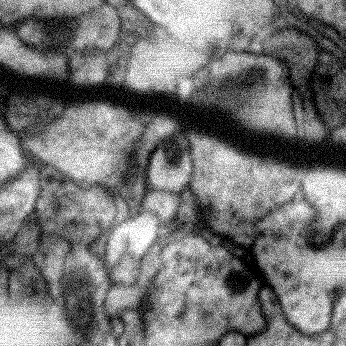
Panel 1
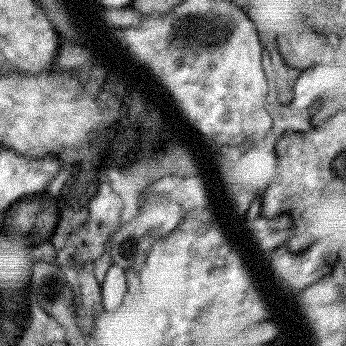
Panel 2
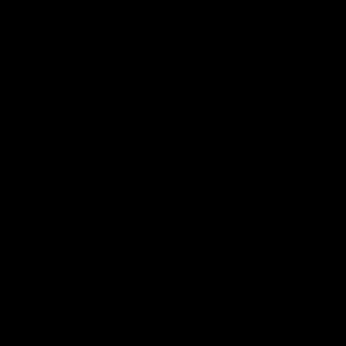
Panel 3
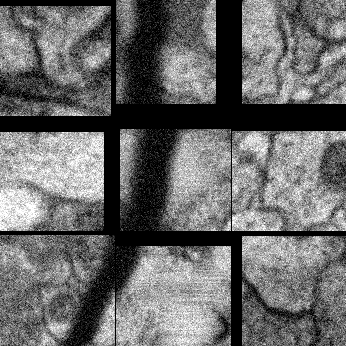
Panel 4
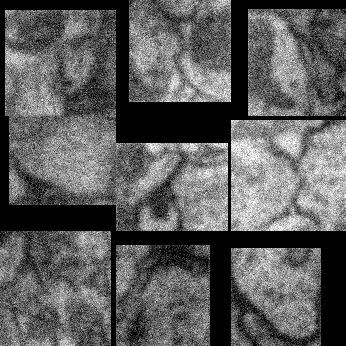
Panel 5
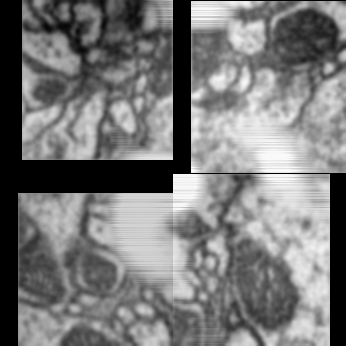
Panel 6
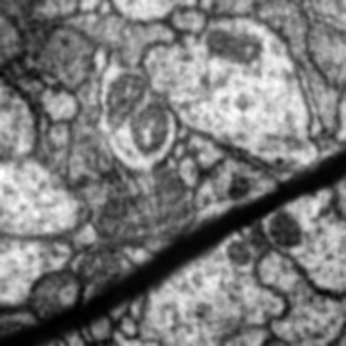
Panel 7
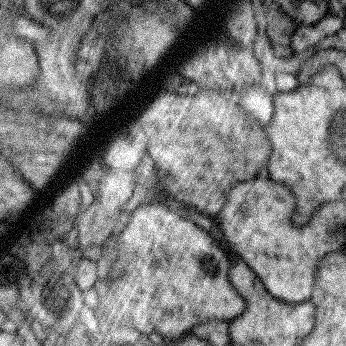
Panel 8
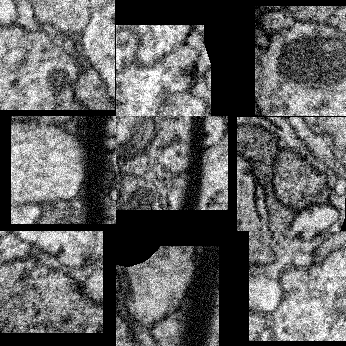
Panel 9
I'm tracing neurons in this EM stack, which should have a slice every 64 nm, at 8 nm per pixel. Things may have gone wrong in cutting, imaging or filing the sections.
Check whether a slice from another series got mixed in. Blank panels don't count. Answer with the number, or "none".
6

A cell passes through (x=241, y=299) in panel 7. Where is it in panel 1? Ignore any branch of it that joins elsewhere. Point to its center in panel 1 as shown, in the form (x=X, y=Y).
(x=205, y=288)

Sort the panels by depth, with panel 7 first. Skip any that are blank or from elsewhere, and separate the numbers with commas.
7, 2, 9, 4, 8, 5, 1

